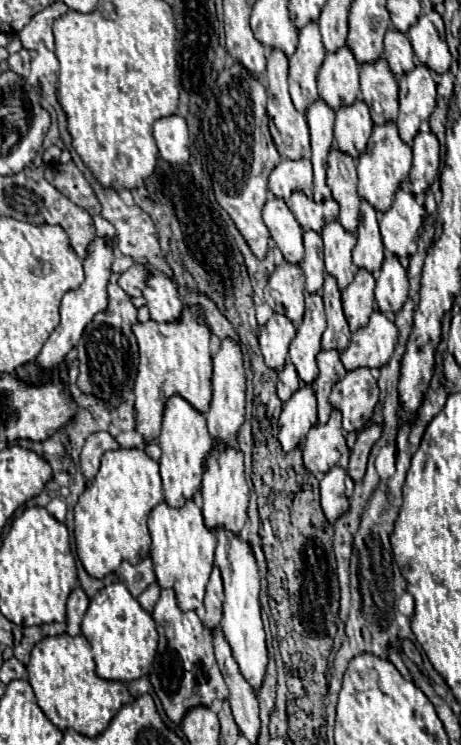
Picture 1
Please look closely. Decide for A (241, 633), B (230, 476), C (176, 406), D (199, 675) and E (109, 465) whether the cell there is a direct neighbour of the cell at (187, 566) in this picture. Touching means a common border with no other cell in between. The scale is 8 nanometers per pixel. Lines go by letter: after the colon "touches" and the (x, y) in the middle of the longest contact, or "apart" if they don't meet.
A: touches (215, 549)
B: touches (203, 520)
C: touches (178, 507)
D: touches (177, 601)
E: touches (148, 528)

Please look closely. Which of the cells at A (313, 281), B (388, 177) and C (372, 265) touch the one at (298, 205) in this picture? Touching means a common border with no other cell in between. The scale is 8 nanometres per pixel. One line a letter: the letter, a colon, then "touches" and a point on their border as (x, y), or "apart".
A: touches (313, 229)
B: apart
C: apart

